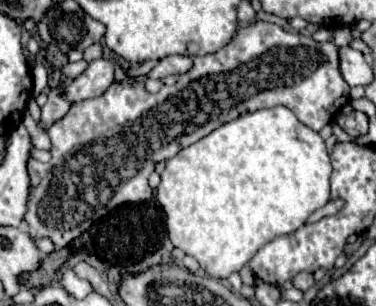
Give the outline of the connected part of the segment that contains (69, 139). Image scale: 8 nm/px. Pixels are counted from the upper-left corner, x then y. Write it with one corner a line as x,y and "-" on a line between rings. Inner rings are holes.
262,20
238,28
232,42
222,50
208,56
196,56
194,66
182,74
176,84
164,84
160,92
150,94
144,88
146,80
148,76
126,76
122,82
114,82
100,98
90,98
88,102
72,106
72,110
48,130
52,140
52,164
42,164
34,158
28,162
32,186
26,222
34,238
46,236
60,250
88,230
90,222
110,214
114,208
122,204
150,202
154,190
148,184
148,176
156,162
176,156
182,148
204,138
218,126
236,120
244,112
286,106
302,124
320,132
332,120
340,98
342,106
350,100
350,86
340,76
338,46
334,42
314,42
310,36
286,32
280,26

